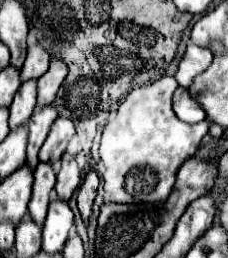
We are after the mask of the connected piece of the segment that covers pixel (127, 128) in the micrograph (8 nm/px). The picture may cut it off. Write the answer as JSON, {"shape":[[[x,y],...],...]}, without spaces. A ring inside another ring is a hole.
{"shape":[[[161,77],[151,85],[133,89],[119,105],[117,117],[103,127],[99,157],[105,167],[103,187],[107,201],[113,203],[161,203],[169,197],[177,169],[193,157],[203,135],[209,131],[209,121],[185,123],[171,107],[177,83],[173,77]]]}

